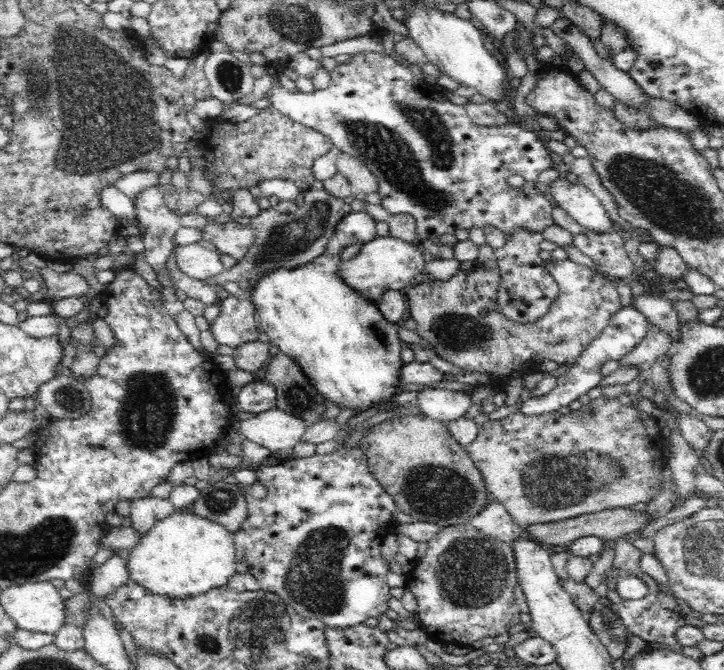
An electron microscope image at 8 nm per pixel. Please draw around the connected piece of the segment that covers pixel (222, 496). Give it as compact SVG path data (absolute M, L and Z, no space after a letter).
M214 482L200 491L192 510L196 515L224 524L234 535L247 518L247 501L239 484Z

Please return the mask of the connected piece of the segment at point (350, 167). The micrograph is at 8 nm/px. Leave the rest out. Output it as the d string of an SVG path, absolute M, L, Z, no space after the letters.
M343 153L336 158L336 169L350 181L350 186L354 190L358 190L362 194L377 192L376 177L357 158Z

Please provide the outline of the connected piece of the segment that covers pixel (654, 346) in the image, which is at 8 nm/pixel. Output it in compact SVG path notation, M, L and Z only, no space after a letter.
M648 321L646 336L631 350L618 360L619 367L638 367L640 374L647 376L650 366L656 362L658 356L667 354L669 346L672 344L672 339L668 333L658 329L654 323Z

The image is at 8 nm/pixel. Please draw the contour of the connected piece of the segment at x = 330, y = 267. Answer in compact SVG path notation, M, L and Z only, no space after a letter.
M364 210L345 214L319 257L304 266L293 269L279 268L264 273L264 276L260 276L260 282L256 282L249 293L253 307L257 310L259 326L267 334L269 342L276 344L282 353L288 354L300 365L300 370L308 377L309 384L312 384L324 400L360 412L366 412L369 407L386 402L388 398L398 394L398 384L402 379L402 344L397 325L388 322L378 309L378 304L354 291L338 273L340 252L355 242L364 243L376 238L376 222L377 220Z

